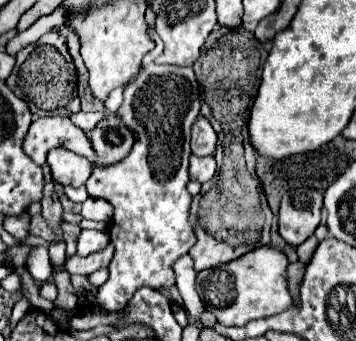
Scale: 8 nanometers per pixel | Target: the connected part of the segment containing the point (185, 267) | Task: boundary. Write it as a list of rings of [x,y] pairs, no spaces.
[[[189,254],[181,256],[175,262],[175,276],[177,276],[177,288],[179,288],[179,294],[183,298],[185,308],[189,310],[189,314],[193,318],[197,318],[197,312],[203,312],[203,306],[199,302],[199,294],[197,294],[195,289],[197,272],[193,270],[193,260],[191,260]]]

